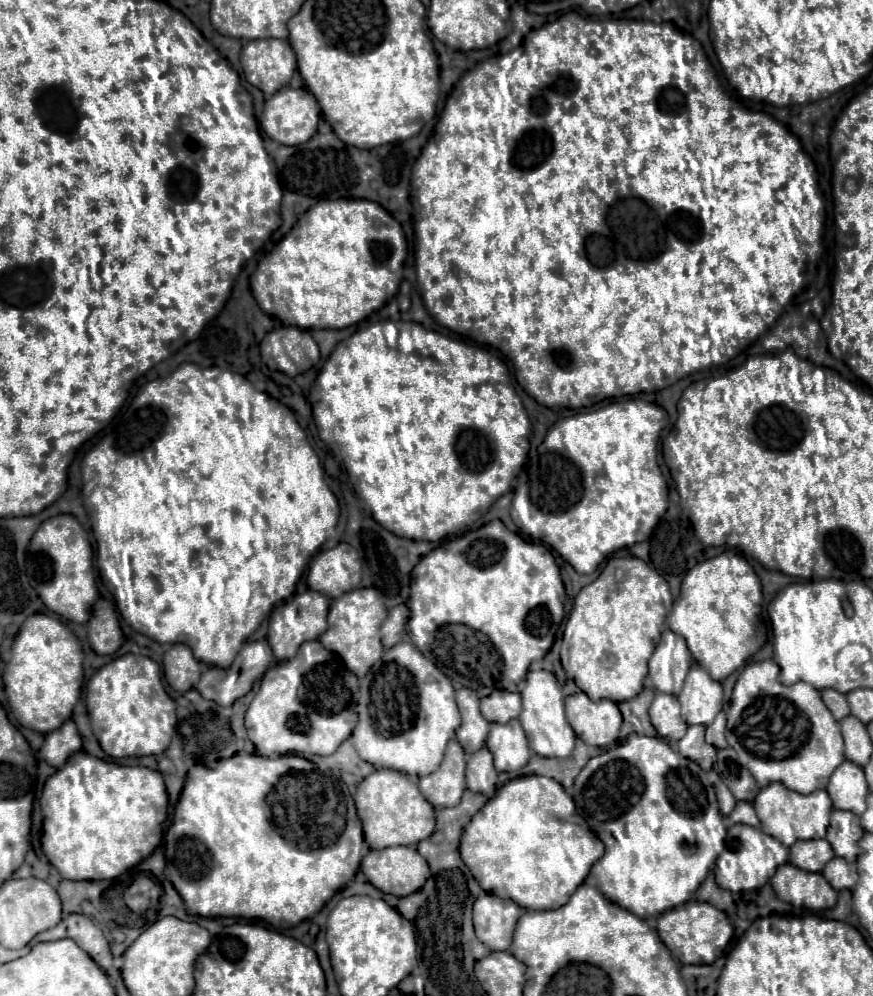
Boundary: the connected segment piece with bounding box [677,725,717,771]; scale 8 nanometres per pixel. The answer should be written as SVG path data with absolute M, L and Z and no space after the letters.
M689 725L685 737L677 743L677 749L683 757L695 761L703 771L709 771L715 763L717 749L705 741L703 725Z

